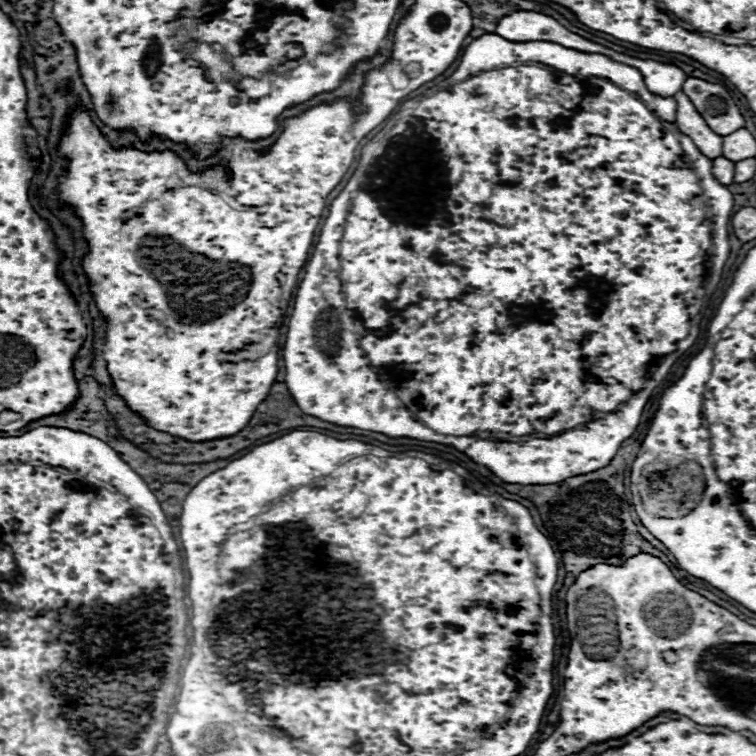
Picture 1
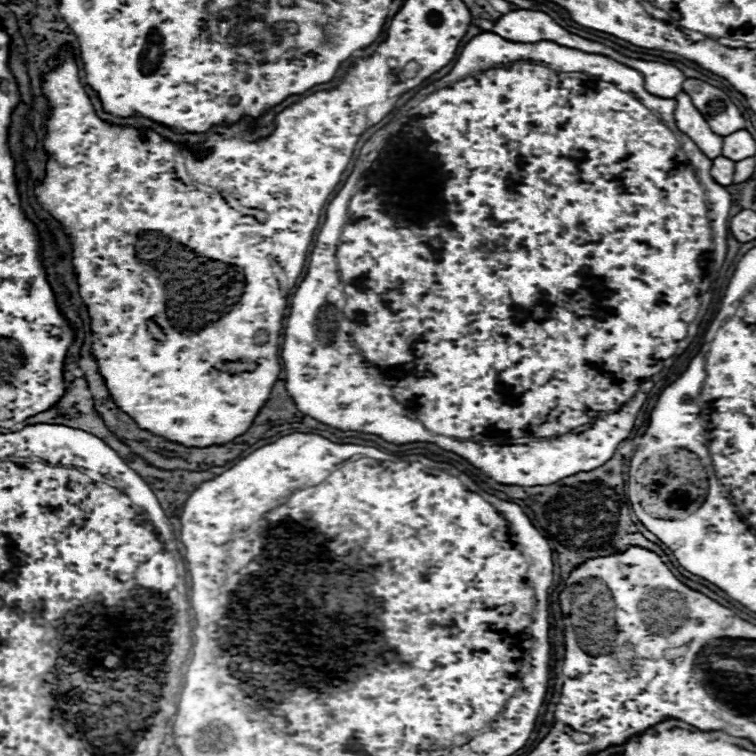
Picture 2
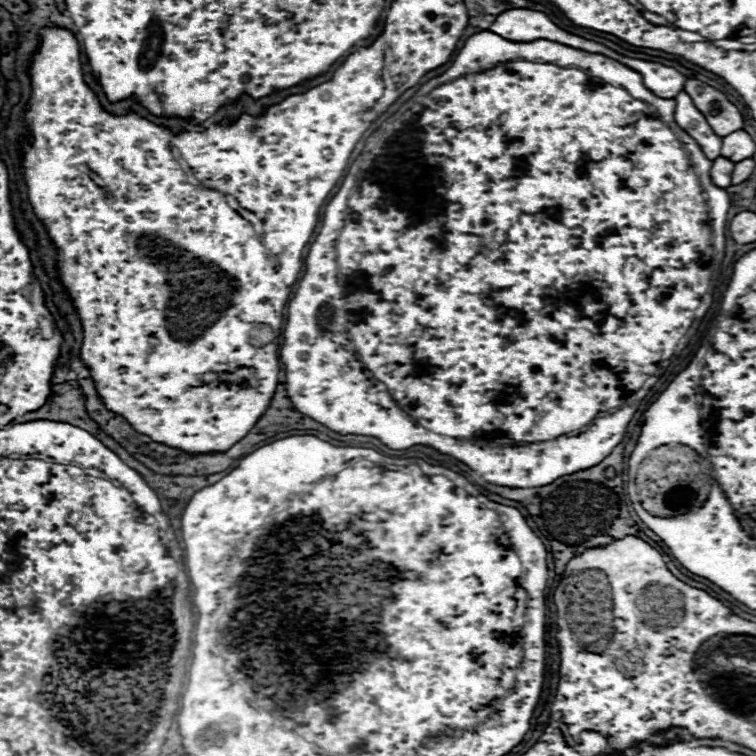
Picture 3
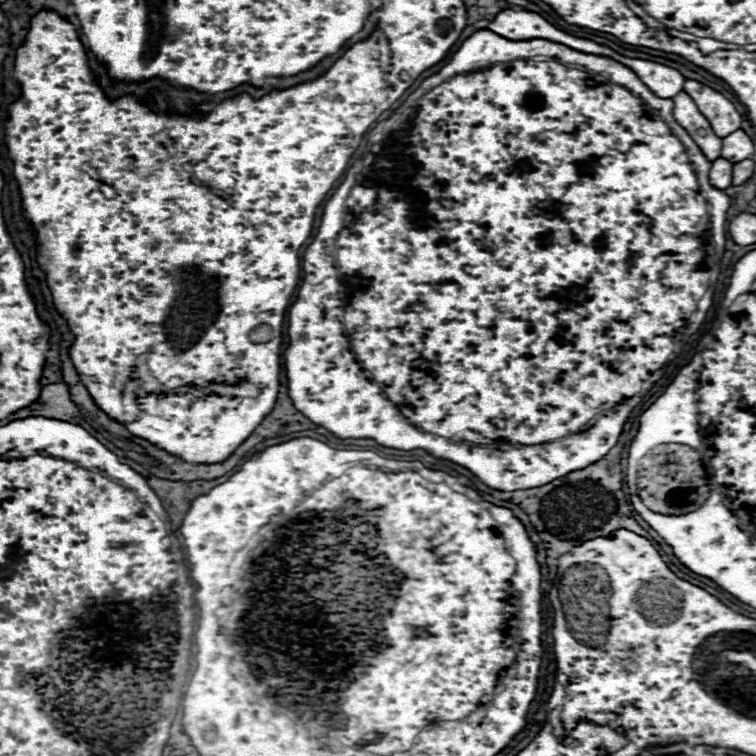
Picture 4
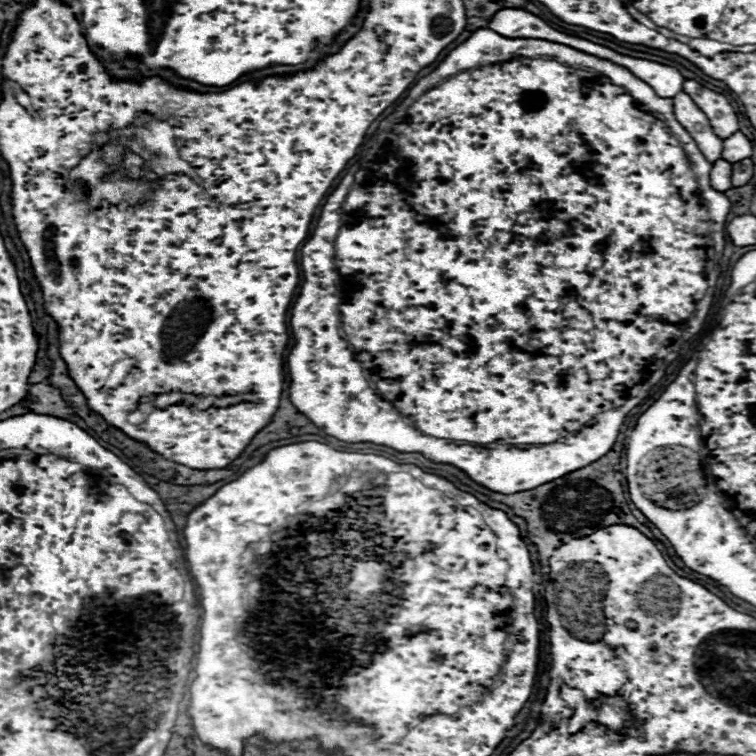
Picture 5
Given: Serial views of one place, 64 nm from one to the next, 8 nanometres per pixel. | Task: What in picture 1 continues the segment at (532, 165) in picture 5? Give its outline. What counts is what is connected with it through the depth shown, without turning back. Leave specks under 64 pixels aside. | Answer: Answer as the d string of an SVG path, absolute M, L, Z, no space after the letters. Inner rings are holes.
M484 34L468 44L456 72L434 90L440 92L430 96L428 89L424 93L428 98L424 98L422 102L408 100L400 108L400 112L384 126L384 130L378 132L362 148L362 158L356 172L352 174L342 194L332 202L330 214L320 232L320 242L316 244L314 254L308 257L304 266L304 276L298 283L293 300L294 310L288 319L288 331L282 350L286 386L294 402L300 406L300 410L304 410L304 414L338 426L382 432L392 438L408 436L418 440L452 444L460 452L468 454L474 462L492 470L500 480L510 484L556 484L570 476L600 470L612 462L622 442L636 432L642 410L654 390L646 388L644 382L652 378L658 366L656 360L678 350L678 342L688 336L692 320L700 310L706 308L706 300L712 296L720 282L722 268L730 254L728 222L734 206L732 192L712 176L712 160L704 158L694 142L686 134L680 134L676 130L674 98L650 94L642 74L636 68L614 62L602 54L572 50L546 40L510 42L506 38L500 38L498 34ZM514 62L541 63L561 72L556 74L536 66L506 68ZM344 328L346 334L352 336L352 340L344 340ZM380 380L384 380L388 386L384 386L384 382ZM620 404L622 408L618 408ZM412 412L420 420L412 418ZM578 424L584 426L572 430ZM532 432L562 433L548 438L534 438L528 442L495 441L506 438L498 434L524 436Z

